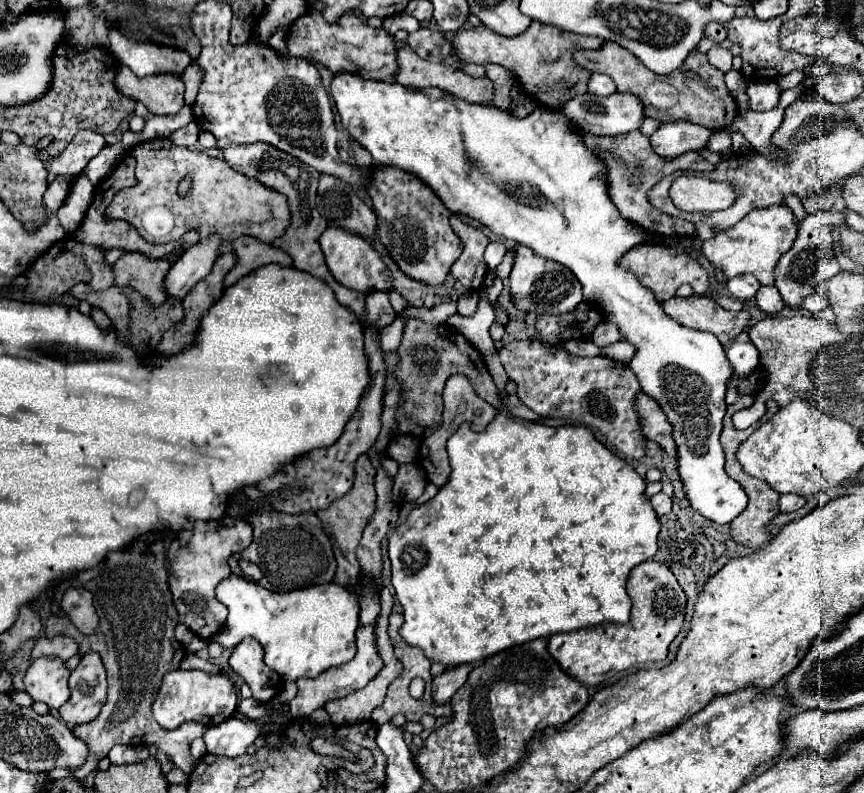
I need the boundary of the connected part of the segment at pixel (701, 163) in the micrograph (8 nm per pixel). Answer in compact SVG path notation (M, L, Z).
M578 129L584 145L588 145L588 149L594 151L594 155L604 163L606 171L608 171L608 195L612 195L612 203L616 203L616 209L620 211L620 215L624 215L624 219L628 219L630 223L636 223L638 227L642 227L644 231L652 233L652 235L666 235L666 237L696 237L696 227L690 221L678 219L678 217L670 217L662 211L658 211L656 207L650 205L648 201L648 189L652 189L660 179L664 179L666 175L686 169L686 171L712 171L712 163L708 163L700 153L686 153L678 159L662 159L658 157L652 147L650 147L650 139L646 135L642 135L640 131L632 131L628 135L616 135L616 137L600 137L600 135L592 135L584 129Z

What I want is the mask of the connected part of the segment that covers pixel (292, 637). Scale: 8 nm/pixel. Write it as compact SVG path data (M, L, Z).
M240 575L222 579L216 587L216 599L228 607L228 619L210 643L234 647L244 637L254 637L264 647L264 661L284 679L318 677L330 667L348 663L356 653L354 633L358 629L358 597L338 583L312 585L288 593L272 593Z

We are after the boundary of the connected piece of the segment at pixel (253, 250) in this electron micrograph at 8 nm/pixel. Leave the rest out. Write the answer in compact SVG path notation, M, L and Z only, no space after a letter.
M238 237L234 241L234 255L236 255L236 265L224 277L224 287L234 285L240 277L248 275L250 271L262 265L270 265L270 263L278 263L284 267L292 265L292 259L288 253L280 251L278 247L272 247L270 243L258 241L254 237Z

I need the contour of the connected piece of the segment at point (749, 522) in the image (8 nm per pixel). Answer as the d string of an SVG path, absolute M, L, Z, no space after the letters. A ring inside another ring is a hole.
M754 395L738 397L738 401L728 407L728 411L726 411L726 415L724 415L724 429L722 429L722 435L720 435L720 443L722 443L724 455L726 455L726 467L724 467L726 473L728 473L734 481L738 481L740 487L742 487L742 489L746 491L746 495L748 495L748 507L746 507L736 519L732 519L732 523L730 523L730 535L732 535L732 539L734 539L738 545L756 551L756 549L762 549L762 547L770 541L770 529L768 529L768 525L770 525L770 521L772 521L780 511L778 511L778 507L776 507L776 491L770 489L768 483L764 483L764 481L760 481L760 479L754 479L754 477L746 475L746 473L740 469L740 463L738 463L738 459L736 459L736 449L740 447L742 441L746 441L760 425L769 420L776 411L778 411L778 403L776 403L776 401L768 401L768 403L766 403L766 409L768 409L768 411L766 411L763 419L754 423L751 427L748 427L746 431L736 431L736 429L732 427L732 421L730 421L730 419L732 419L732 415L734 415L736 411L750 407L750 403L754 403Z

